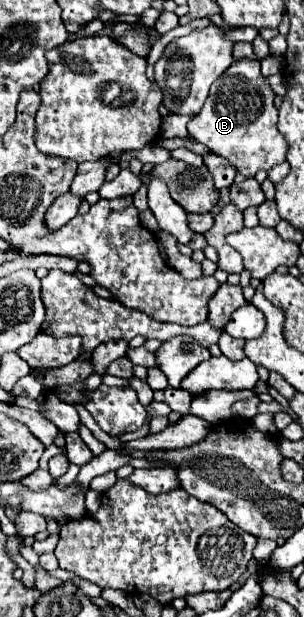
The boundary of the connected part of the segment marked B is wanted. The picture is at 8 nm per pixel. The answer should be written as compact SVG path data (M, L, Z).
M235 61L227 69L227 85L213 85L201 113L189 121L189 135L233 163L243 177L255 177L257 171L269 171L287 157L287 141L277 131L277 107L273 99L275 93L261 75L259 61Z

